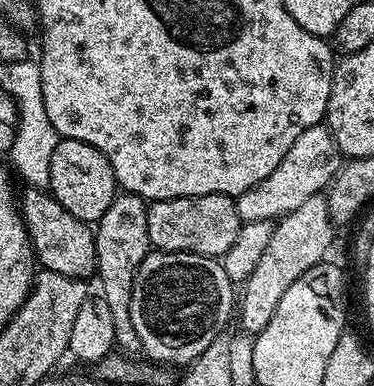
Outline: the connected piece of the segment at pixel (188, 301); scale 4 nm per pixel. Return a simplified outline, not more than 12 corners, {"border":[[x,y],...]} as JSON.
{"border":[[150,249],[132,285],[145,358],[185,368],[225,331],[221,262]]}

